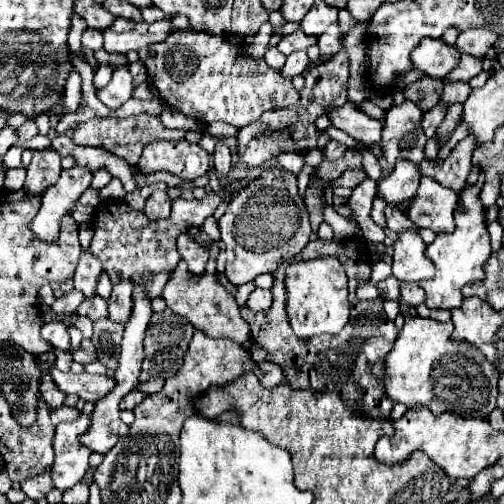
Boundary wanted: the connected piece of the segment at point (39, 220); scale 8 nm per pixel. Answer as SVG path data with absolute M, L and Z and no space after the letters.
M74 165L70 169L64 169L56 185L52 185L42 195L42 207L30 221L30 229L34 231L34 235L38 235L38 239L42 239L44 243L56 243L60 219L74 209L78 197L90 187L90 183L92 173L86 167Z

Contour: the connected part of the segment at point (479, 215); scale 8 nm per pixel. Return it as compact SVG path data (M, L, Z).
M482 177L476 185L466 187L460 191L460 203L456 207L456 231L448 235L436 235L436 241L428 245L426 257L434 263L436 273L432 281L420 283L420 287L426 291L424 305L428 309L454 309L462 305L462 287L466 283L476 283L484 279L484 263L490 257L490 235L486 231L484 221L484 207L478 199L482 187Z

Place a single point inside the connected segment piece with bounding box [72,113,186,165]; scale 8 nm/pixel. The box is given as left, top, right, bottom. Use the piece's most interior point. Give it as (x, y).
(126, 138)

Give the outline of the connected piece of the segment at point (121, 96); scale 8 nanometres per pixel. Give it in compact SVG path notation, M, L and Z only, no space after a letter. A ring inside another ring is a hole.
M118 67L104 89L96 89L96 97L110 109L118 109L132 97L132 75L128 67Z

